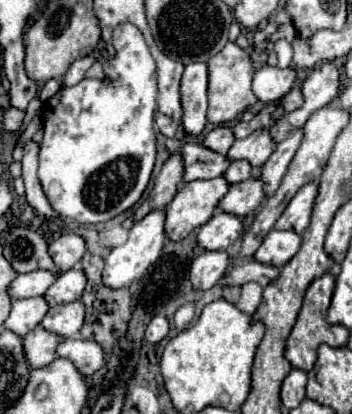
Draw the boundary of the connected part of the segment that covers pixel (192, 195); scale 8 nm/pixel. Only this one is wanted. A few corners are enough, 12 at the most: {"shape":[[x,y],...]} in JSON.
{"shape":[[224,176],[184,184],[164,208],[166,238],[204,226],[230,186]]}

